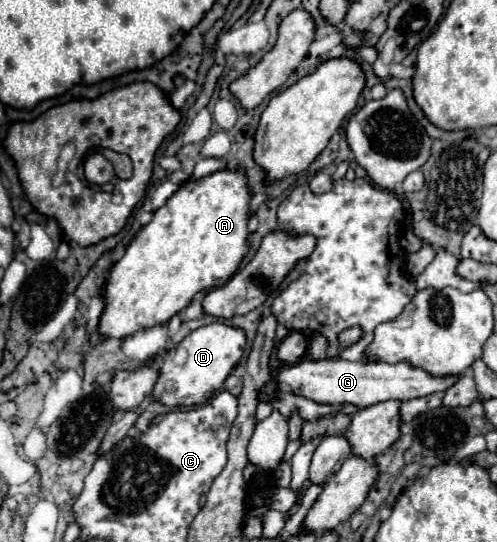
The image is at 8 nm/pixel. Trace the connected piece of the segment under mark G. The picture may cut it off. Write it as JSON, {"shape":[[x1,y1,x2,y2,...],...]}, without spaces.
{"shape":[[308,358,294,366,284,366,278,374,278,382,290,388,294,394,304,396,314,402,324,404,352,404,366,408,384,400,414,400,434,392,444,392,458,382,458,376,432,376,430,372,412,366,410,362,348,362,348,360,320,360,312,362]]}

